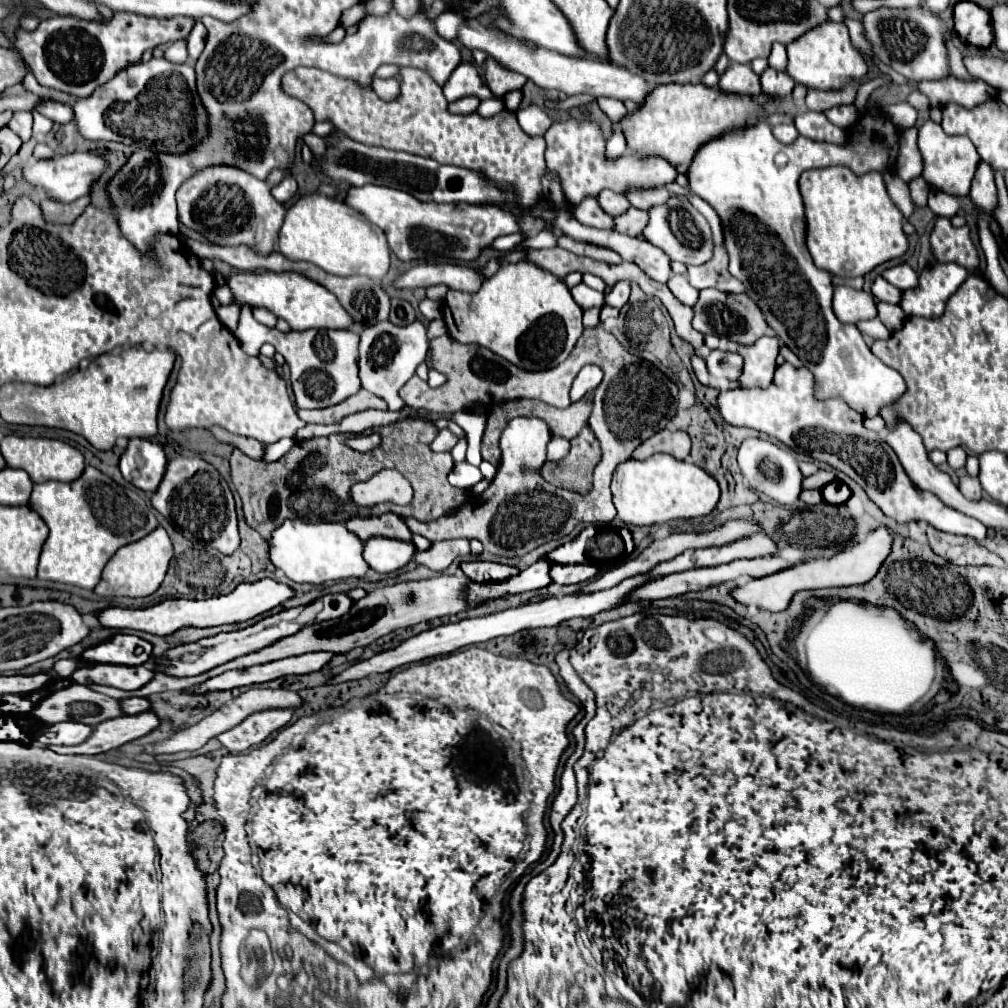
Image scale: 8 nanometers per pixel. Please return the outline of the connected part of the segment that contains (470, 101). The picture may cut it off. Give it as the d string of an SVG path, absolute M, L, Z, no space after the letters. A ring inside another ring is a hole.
M467 96L455 102L449 103L448 109L456 114L469 114L476 111L480 104L480 99L475 96Z

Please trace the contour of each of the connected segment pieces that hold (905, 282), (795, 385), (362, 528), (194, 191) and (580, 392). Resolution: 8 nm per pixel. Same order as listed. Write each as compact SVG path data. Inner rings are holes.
M903 263L903 265L897 265L897 267L891 267L891 269L883 271L883 277L885 277L891 285L895 285L897 289L905 291L905 289L917 287L917 277L919 277L919 275L917 275L907 263Z
M761 337L753 345L745 345L747 351L743 351L739 343L727 341L725 349L735 351L745 359L743 375L739 379L741 387L745 389L725 391L719 395L719 411L727 423L767 433L783 441L787 447L811 455L817 461L825 461L831 467L843 471L867 491L871 501L877 503L877 507L887 517L895 519L897 523L927 521L929 525L945 533L967 535L977 541L983 541L987 537L989 529L981 521L947 507L937 495L915 487L907 477L905 469L901 467L895 451L885 441L881 441L881 437L875 431L865 429L863 417L857 411L853 411L841 397L831 397L823 401L817 399L815 377L809 369L797 369L791 363L783 363L777 367L775 359L779 355L779 341L775 337ZM771 381L775 387L767 387ZM751 387L765 389L755 389L755 393L749 393L747 389Z
M355 517L355 519L349 519L345 527L361 541L367 541L369 537L373 537L371 533L399 533L397 537L391 537L391 539L411 541L411 531L405 527L405 523L373 523L371 517Z
M205 167L187 179L177 191L179 221L201 233L209 243L215 245L245 245L261 255L275 251L277 235L285 217L285 205L273 199L271 189L275 185L275 175L269 181L261 181L237 167Z
M585 365L573 381L571 401L579 401L585 393L593 391L601 383L601 379L603 379L603 371L597 365Z

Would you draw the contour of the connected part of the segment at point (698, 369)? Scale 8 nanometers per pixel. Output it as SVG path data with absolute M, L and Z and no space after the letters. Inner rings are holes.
M693 355L691 361L693 361L693 371L695 371L699 383L709 385L709 371L707 371L707 367L705 367L705 361L703 361L701 357L697 357L697 355Z

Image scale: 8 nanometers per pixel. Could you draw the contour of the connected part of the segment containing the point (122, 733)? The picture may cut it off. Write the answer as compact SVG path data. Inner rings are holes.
M145 711L141 715L129 715L129 717L123 715L117 719L109 719L105 723L99 723L93 729L91 737L81 745L55 747L53 751L63 755L97 755L97 753L117 749L123 743L129 743L133 739L139 739L149 731L153 731L157 725L159 725L159 719L151 711Z

